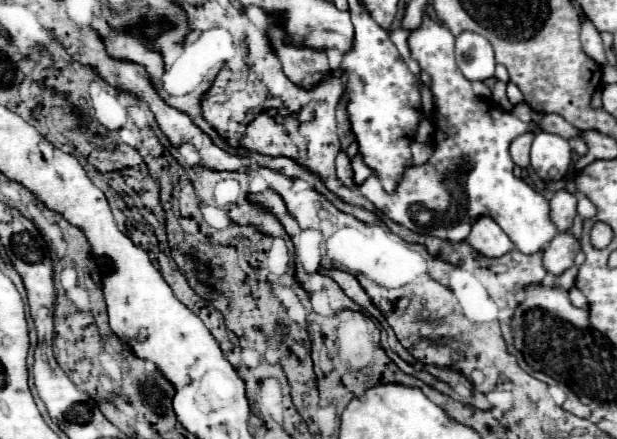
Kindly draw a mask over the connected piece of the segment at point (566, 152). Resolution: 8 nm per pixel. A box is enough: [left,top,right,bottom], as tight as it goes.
[531,130,571,180]

